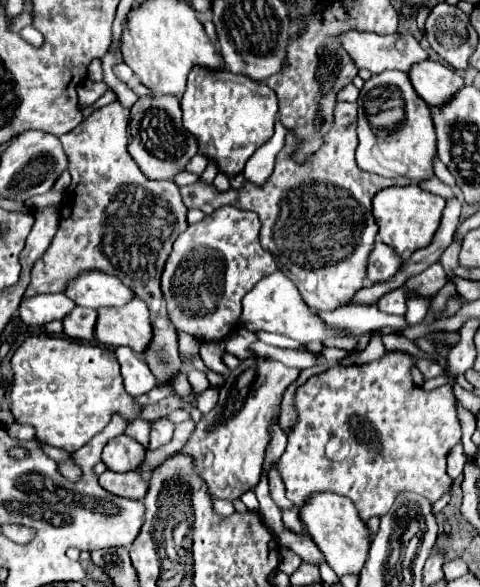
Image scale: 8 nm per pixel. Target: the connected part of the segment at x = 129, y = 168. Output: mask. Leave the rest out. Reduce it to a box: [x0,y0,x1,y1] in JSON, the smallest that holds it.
[24,100,188,386]

